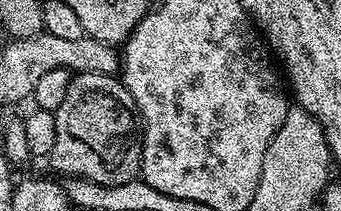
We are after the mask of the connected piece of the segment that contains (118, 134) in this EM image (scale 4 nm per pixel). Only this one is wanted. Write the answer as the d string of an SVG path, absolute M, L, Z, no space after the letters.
M88 72L72 75L69 90L65 90L65 98L54 114L57 142L53 142L49 163L57 171L102 184L129 182L140 175L141 121L135 111L133 94L129 94L118 75Z

